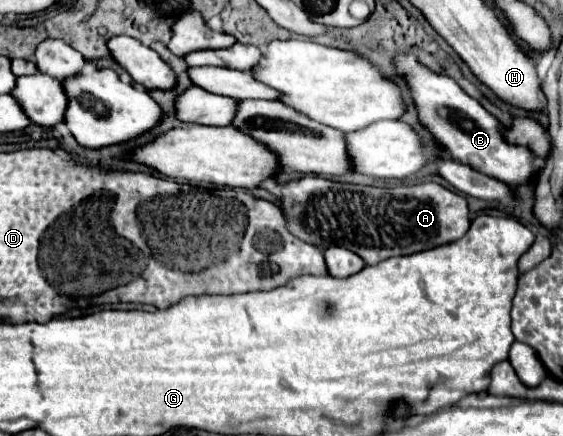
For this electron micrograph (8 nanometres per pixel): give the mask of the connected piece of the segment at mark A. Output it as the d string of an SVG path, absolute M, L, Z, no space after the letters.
M305 175L297 181L277 183L277 189L281 191L281 211L295 237L309 241L323 251L331 243L341 245L357 253L367 265L377 265L387 257L411 255L447 245L463 237L469 229L467 199L439 183L383 189Z

